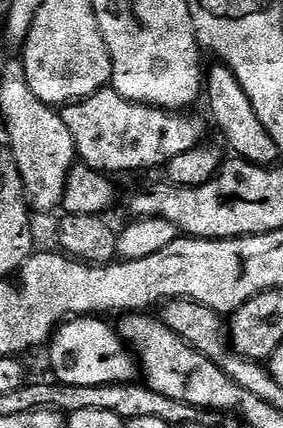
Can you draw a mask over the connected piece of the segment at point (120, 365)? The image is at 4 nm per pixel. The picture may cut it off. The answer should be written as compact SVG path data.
M74 316L54 331L48 343L50 366L63 386L111 386L133 382L139 377L140 367L121 334L113 325L98 316Z

